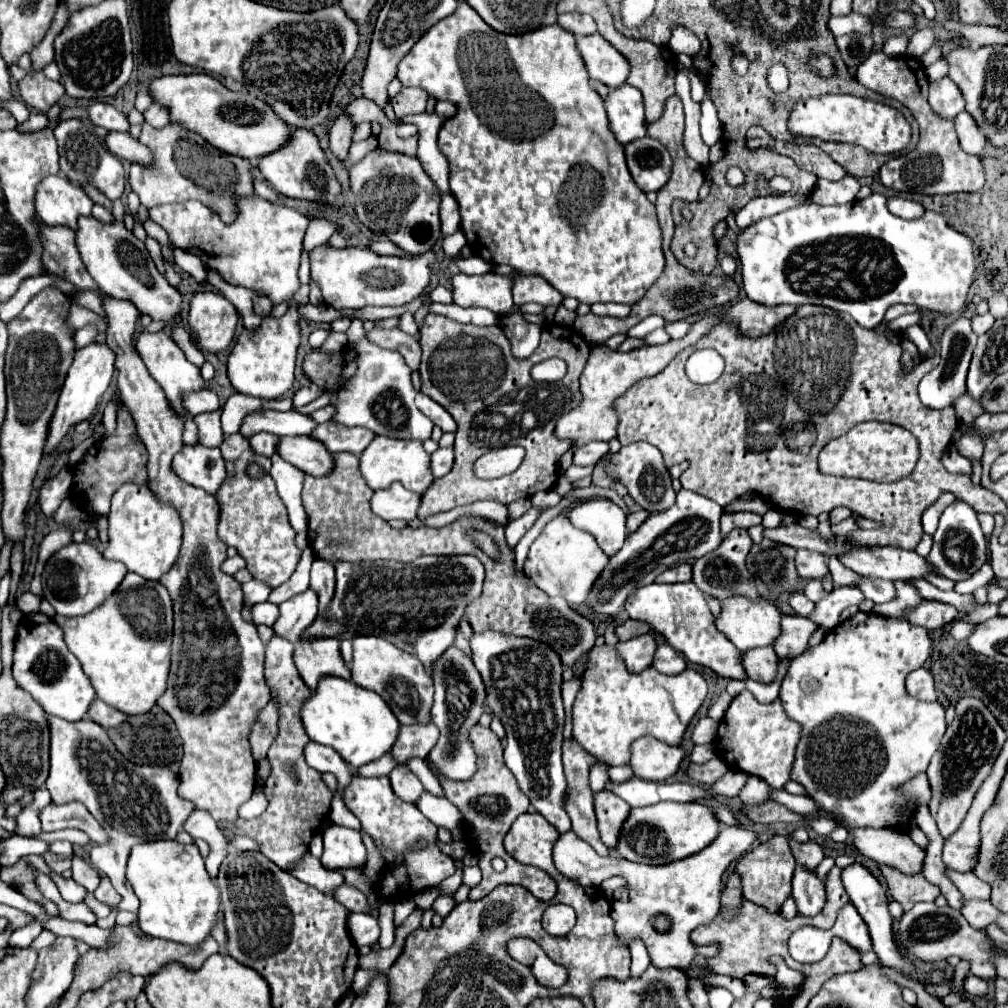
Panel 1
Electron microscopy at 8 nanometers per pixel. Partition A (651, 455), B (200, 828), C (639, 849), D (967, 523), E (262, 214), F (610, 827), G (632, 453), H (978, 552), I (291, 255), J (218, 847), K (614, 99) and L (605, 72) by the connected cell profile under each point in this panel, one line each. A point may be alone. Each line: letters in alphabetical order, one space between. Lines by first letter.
A G
B J
C
D H
E I
F
K
L

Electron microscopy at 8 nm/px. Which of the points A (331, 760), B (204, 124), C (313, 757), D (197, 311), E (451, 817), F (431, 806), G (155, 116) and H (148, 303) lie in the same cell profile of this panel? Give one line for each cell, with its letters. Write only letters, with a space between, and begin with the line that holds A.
A C
B
D
E F
G
H

